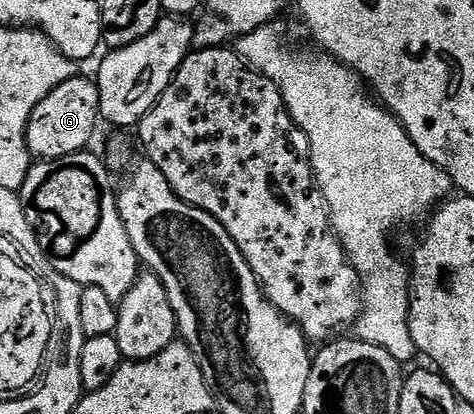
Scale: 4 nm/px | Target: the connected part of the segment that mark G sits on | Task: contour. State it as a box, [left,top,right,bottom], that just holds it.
[26,77,100,160]

